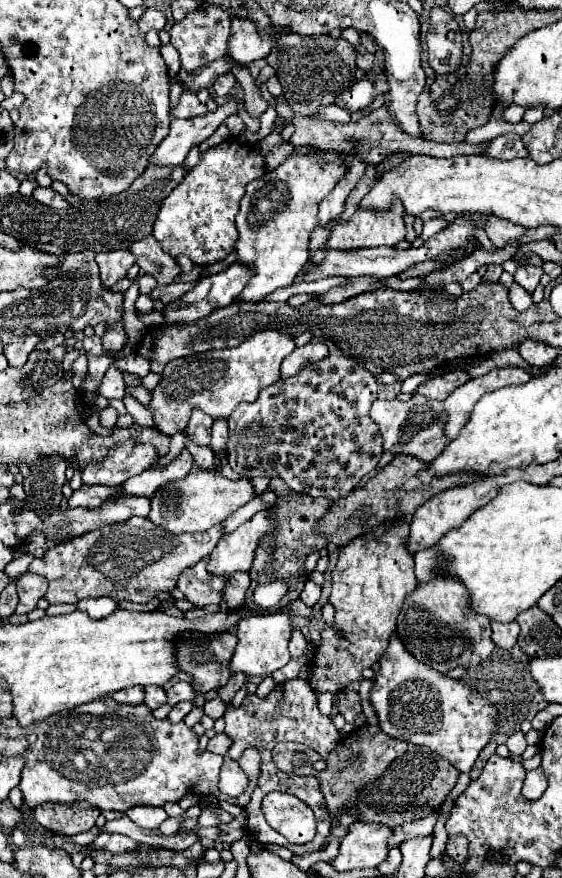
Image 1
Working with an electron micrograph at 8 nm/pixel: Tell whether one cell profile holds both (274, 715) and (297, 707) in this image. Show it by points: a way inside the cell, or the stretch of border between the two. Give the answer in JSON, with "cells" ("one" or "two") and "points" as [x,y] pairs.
{"cells":"one","points":[[287,714]]}

